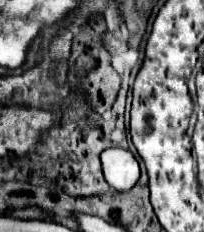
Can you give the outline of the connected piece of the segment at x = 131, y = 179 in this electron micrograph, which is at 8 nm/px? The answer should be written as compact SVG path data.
M107 148L101 154L101 164L105 180L113 190L131 190L139 180L139 162L129 150Z

